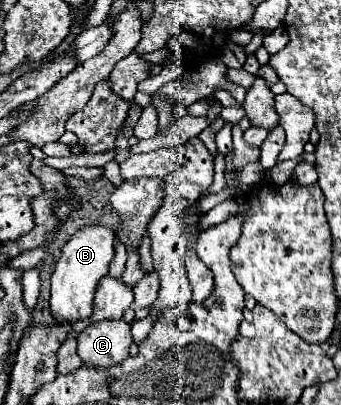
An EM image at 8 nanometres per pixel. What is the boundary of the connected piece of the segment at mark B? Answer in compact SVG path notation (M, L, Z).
M89 225L79 229L61 249L61 257L51 275L51 315L55 321L75 323L91 317L93 295L99 281L109 271L109 261L115 255L115 231L101 225Z

